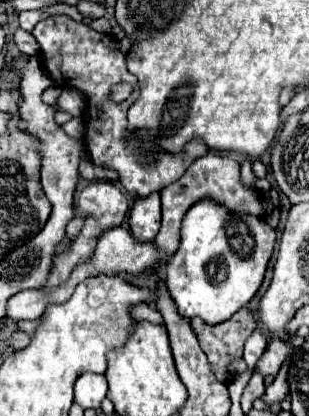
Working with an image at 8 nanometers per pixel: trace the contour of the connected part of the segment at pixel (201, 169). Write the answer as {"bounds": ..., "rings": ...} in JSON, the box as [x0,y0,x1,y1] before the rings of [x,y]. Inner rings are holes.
{"bounds":[153,153,265,255],"rings":[[[207,153],[203,157],[199,157],[197,161],[193,161],[193,165],[185,171],[185,175],[181,179],[177,179],[175,183],[167,185],[161,191],[161,203],[163,203],[163,223],[161,223],[161,231],[157,233],[157,237],[153,239],[161,249],[165,249],[169,255],[173,255],[179,247],[179,237],[181,237],[181,221],[185,217],[185,213],[199,201],[203,199],[213,199],[217,205],[229,209],[229,211],[237,211],[243,209],[245,213],[251,213],[253,217],[263,217],[265,209],[263,203],[257,195],[255,189],[247,189],[241,183],[239,177],[239,163],[233,157],[219,157],[215,153]]]}

